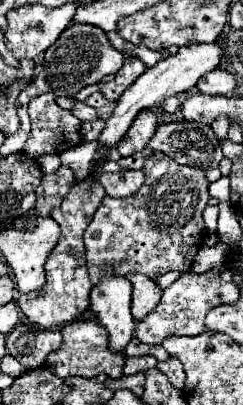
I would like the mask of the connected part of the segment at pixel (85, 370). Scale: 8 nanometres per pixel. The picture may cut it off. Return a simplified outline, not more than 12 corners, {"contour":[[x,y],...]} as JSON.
{"contour":[[91,319],[61,327],[63,343],[45,359],[57,377],[123,375],[123,353]]}

